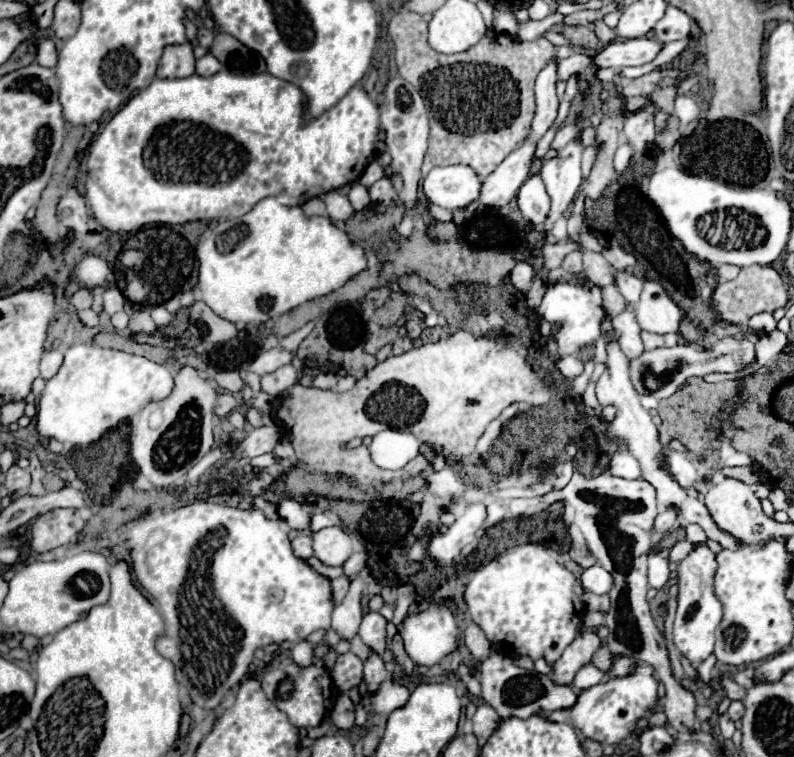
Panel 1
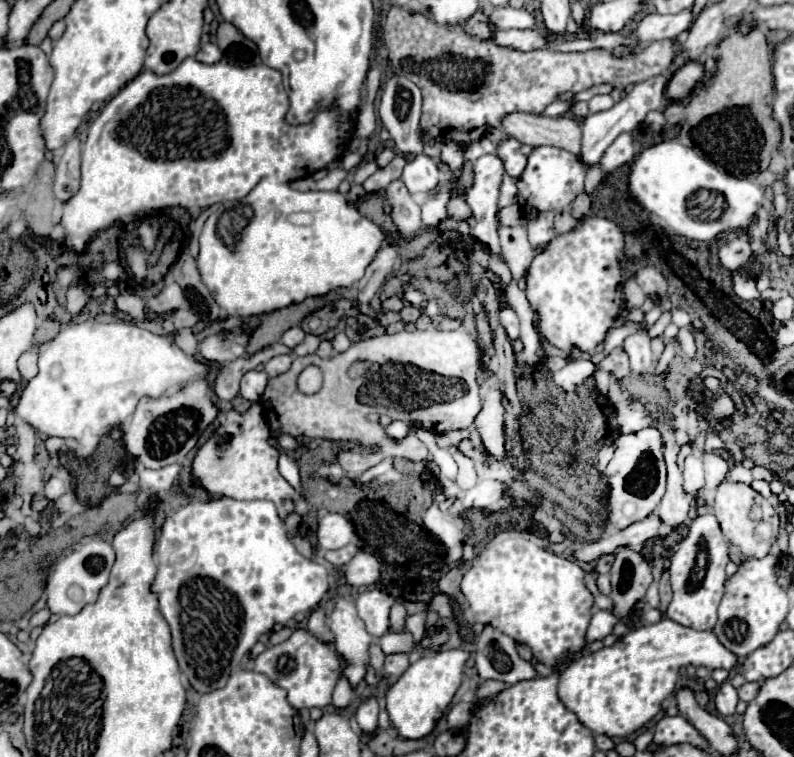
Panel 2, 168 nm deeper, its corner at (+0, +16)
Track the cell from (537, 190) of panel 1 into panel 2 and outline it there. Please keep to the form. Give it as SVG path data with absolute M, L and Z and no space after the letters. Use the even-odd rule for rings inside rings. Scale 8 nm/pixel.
M503 142L497 146L497 152L495 152L495 154L503 160L505 172L507 172L509 176L519 176L519 174L521 174L521 168L525 168L525 156L523 156L519 150L507 152L507 150L503 148Z

